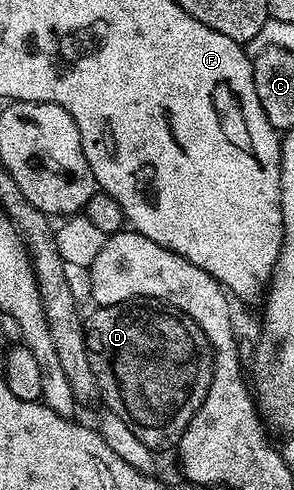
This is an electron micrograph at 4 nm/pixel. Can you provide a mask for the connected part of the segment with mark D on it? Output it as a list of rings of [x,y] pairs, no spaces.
[[[127,300],[114,306],[97,307],[95,311],[96,313],[92,317],[87,317],[84,320],[84,337],[90,354],[90,366],[94,370],[94,378],[100,391],[99,399],[102,404],[104,400],[103,407],[107,411],[113,412],[118,418],[122,418],[122,422],[126,422],[126,426],[130,426],[130,430],[134,430],[134,438],[138,438],[138,442],[142,442],[148,448],[153,450],[161,450],[160,448],[175,449],[180,443],[186,426],[190,426],[190,418],[194,418],[198,406],[202,406],[202,402],[206,398],[206,390],[210,390],[213,351],[208,344],[206,334],[202,334],[200,326],[194,322],[194,318],[182,314],[177,308],[171,308],[169,304],[164,304],[160,300]]]

